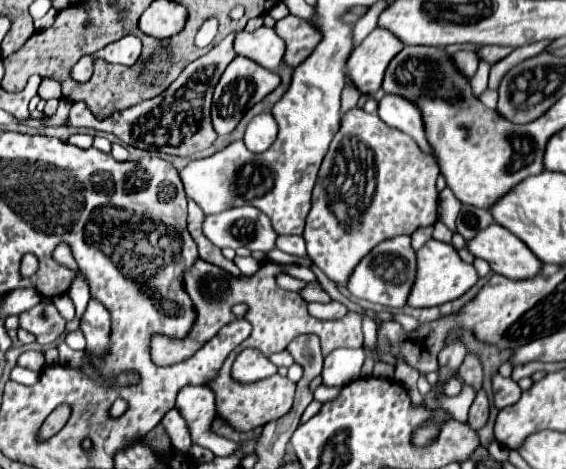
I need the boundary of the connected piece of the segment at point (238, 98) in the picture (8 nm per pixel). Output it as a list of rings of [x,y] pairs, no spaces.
[[[234,57],[232,63],[222,73],[222,77],[214,89],[214,97],[212,97],[212,127],[216,129],[216,133],[228,135],[230,131],[234,131],[234,127],[240,123],[242,115],[250,107],[254,107],[258,101],[262,101],[268,93],[272,93],[278,87],[278,83],[280,83],[280,77],[274,71],[260,67],[252,59]]]

